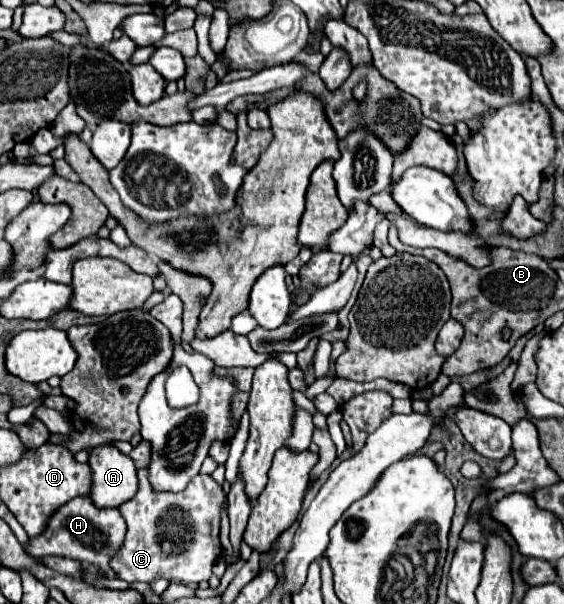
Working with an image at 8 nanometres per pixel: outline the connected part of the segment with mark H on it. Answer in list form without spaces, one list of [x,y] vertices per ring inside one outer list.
[[[90,496],[72,498],[50,518],[46,532],[30,540],[26,552],[30,556],[44,556],[42,552],[68,552],[68,558],[86,562],[94,566],[100,574],[116,576],[112,572],[110,562],[112,562],[112,556],[120,552],[118,548],[124,542],[124,532],[126,532],[126,524],[118,508],[96,508]]]

